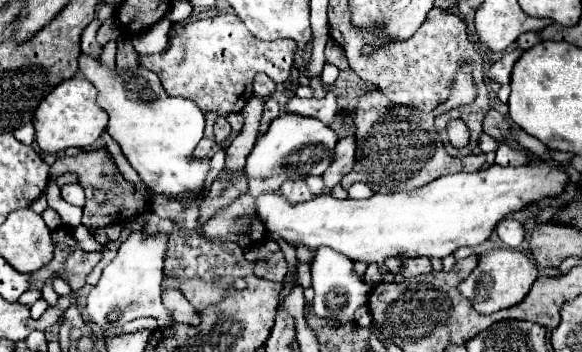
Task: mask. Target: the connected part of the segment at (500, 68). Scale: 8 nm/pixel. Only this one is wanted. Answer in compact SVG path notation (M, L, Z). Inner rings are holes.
M515 49L515 51L511 51L511 53L507 53L505 57L501 57L497 63L493 63L491 65L491 69L489 69L489 79L493 79L493 81L497 81L499 85L503 85L503 83L509 83L511 81L511 71L513 71L513 65L517 63L517 59L521 57L521 53L523 53L523 49Z

